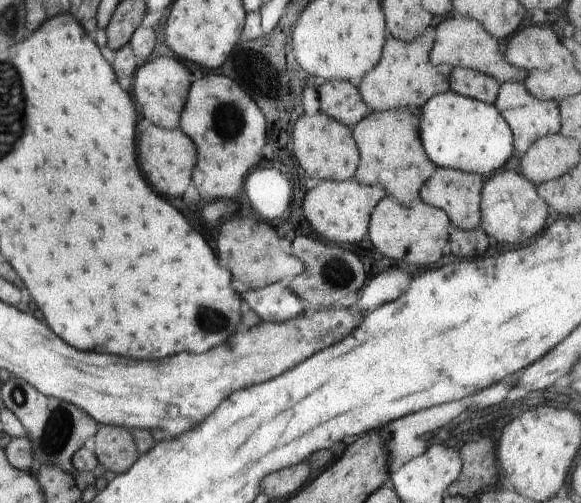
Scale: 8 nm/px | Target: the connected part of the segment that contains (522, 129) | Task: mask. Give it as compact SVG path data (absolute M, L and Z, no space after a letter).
M500 83L499 94L494 105L512 130L514 148L517 155L525 154L535 140L539 140L539 138L543 138L547 134L560 132L558 101L537 100L527 92L523 83Z

